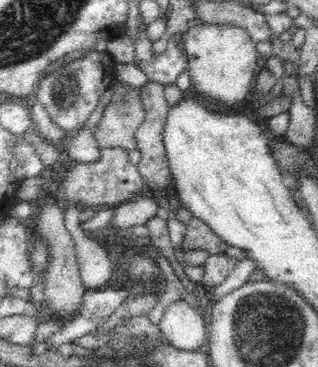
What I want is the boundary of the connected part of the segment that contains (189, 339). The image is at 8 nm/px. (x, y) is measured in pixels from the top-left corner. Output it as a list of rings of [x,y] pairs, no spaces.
[[[175,300],[160,320],[161,336],[180,351],[199,351],[208,340],[206,307],[197,309],[185,300]]]

